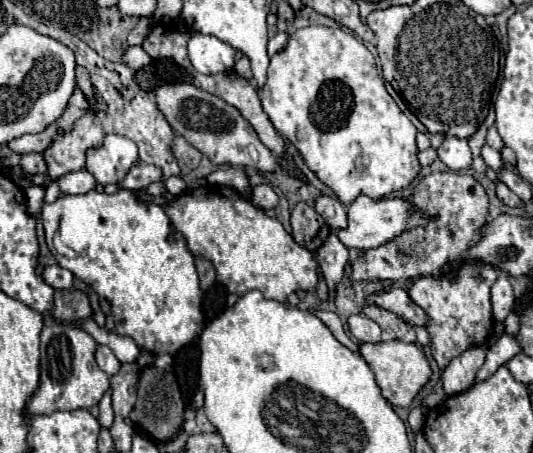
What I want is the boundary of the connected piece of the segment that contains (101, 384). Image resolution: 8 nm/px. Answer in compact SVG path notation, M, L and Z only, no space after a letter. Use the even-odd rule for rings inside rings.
M46 322L42 330L40 346L40 382L36 392L24 406L24 416L52 414L56 410L88 410L96 406L102 394L110 388L108 376L96 366L94 360L96 342L80 328L64 326L58 322ZM54 382L54 386L52 386Z

